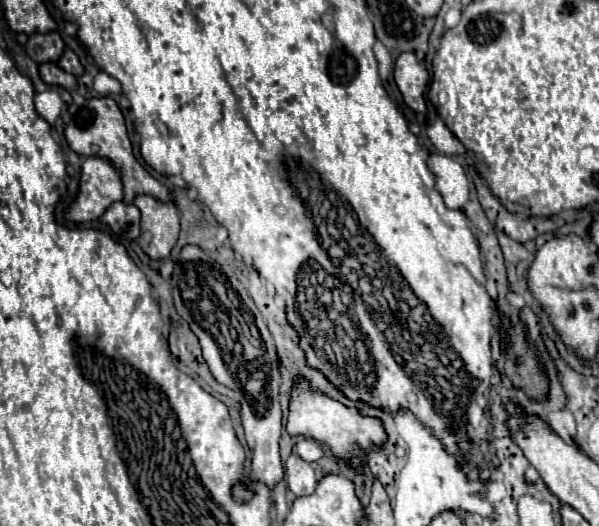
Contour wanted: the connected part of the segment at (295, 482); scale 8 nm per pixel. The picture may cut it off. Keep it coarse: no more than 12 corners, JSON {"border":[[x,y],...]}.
{"border":[[301,457],[285,463],[287,485],[297,495],[311,495],[315,473]]}

